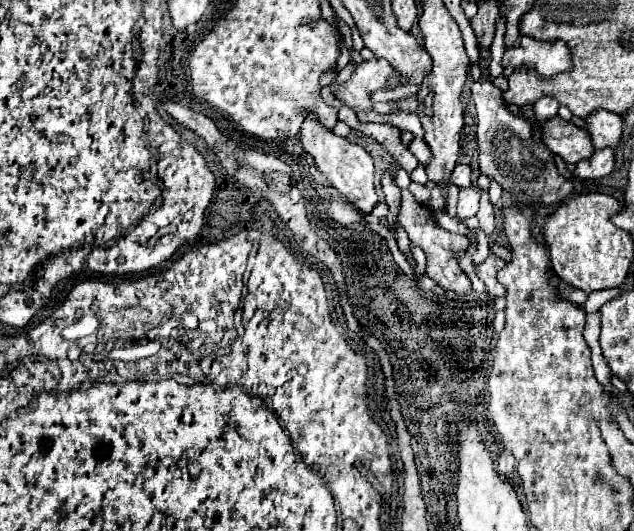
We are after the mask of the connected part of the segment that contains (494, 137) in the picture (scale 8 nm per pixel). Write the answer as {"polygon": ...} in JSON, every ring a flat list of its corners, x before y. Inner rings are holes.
{"polygon":[[474,82,472,100,478,116,478,166,488,178,494,178,504,190,512,194,524,194,528,202,562,202,566,192,566,178,558,174,552,156,542,144,532,140,530,124,522,116,514,116,506,110,502,92,492,82]]}

